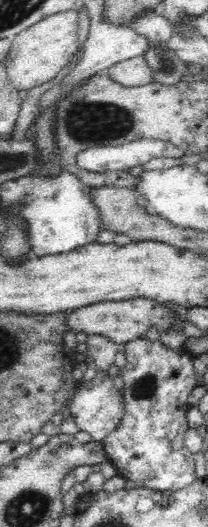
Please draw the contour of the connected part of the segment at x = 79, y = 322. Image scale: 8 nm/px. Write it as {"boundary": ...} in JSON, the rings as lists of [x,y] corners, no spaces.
{"boundary":[[[132,298],[120,302],[94,302],[88,306],[82,306],[76,310],[68,311],[66,325],[71,332],[85,332],[88,335],[98,334],[110,339],[117,345],[144,337],[150,327],[164,332],[168,328],[182,330],[182,321],[178,319],[178,312],[164,308],[162,303],[149,298]]]}

